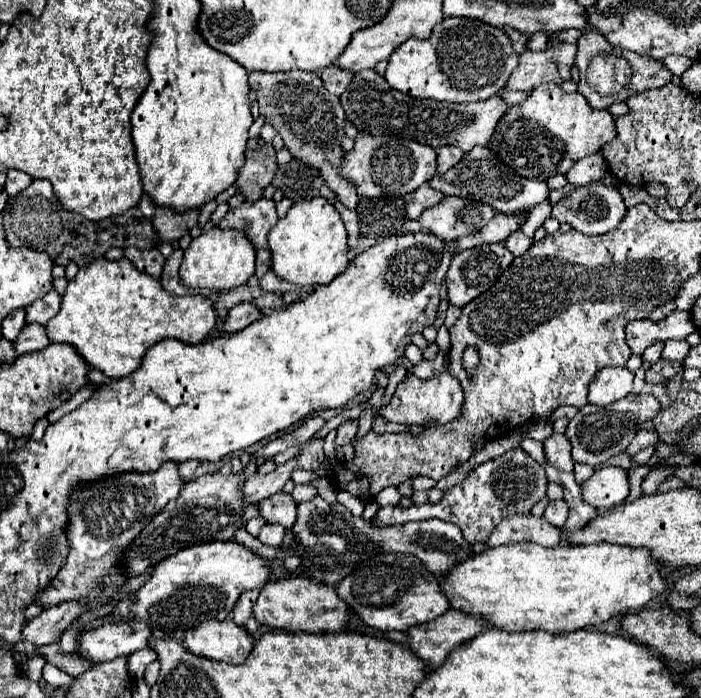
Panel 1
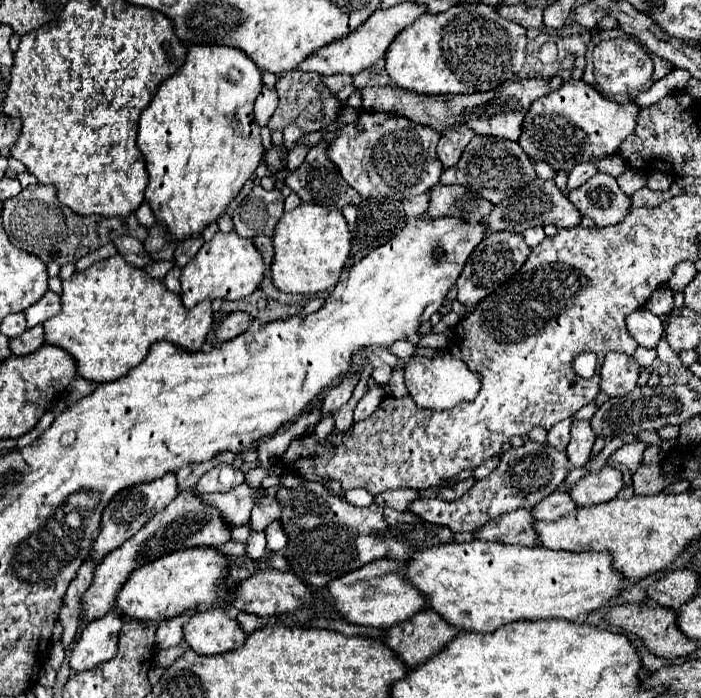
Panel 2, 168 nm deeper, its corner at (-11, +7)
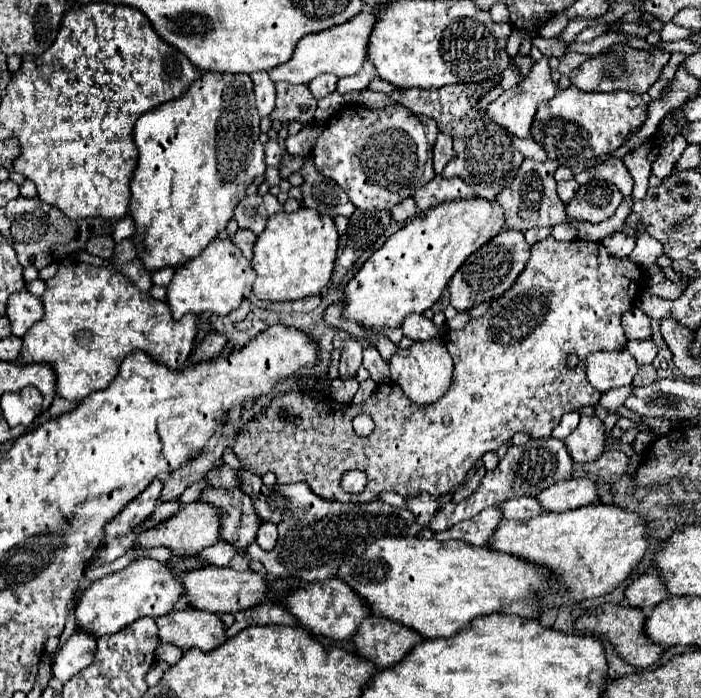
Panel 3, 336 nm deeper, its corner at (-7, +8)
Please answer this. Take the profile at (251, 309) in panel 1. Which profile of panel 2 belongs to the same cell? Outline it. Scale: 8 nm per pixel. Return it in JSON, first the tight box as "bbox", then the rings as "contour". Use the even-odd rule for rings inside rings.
{"bbox":[216,313,252,341],"contour":[[[230,313],[216,331],[216,341],[230,341],[252,325],[248,313]]]}

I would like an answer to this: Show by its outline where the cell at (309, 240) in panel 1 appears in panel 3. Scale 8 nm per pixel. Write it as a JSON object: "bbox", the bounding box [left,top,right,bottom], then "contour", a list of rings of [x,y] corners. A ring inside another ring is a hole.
{"bbox":[252,206,338,302],"contour":[[[304,206],[292,214],[280,212],[272,216],[254,246],[252,268],[258,276],[254,280],[252,290],[256,298],[282,302],[320,294],[320,290],[330,282],[336,252],[338,230],[332,218],[322,216],[320,212]]]}

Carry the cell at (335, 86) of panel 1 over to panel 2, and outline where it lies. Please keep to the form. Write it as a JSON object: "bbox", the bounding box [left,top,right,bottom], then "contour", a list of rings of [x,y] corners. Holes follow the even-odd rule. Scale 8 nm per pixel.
{"bbox":[322,75,348,93],"contour":[[[330,75],[330,77],[322,77],[322,83],[324,83],[332,93],[338,93],[338,91],[348,83],[348,79],[342,77],[342,75]]]}

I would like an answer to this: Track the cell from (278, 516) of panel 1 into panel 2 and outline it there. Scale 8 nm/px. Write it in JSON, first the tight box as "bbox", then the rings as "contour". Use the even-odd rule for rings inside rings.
{"bbox":[250,495,280,531],"contour":[[[264,495],[256,499],[252,507],[252,517],[250,517],[250,529],[252,531],[264,531],[274,519],[280,519],[280,505],[276,505],[274,495]]]}

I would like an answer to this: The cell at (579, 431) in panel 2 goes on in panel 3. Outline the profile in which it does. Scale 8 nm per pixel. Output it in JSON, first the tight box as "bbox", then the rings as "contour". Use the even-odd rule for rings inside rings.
{"bbox":[564,416,604,462],"contour":[[[580,416],[576,430],[564,440],[574,462],[592,462],[604,452],[604,426],[596,416]]]}

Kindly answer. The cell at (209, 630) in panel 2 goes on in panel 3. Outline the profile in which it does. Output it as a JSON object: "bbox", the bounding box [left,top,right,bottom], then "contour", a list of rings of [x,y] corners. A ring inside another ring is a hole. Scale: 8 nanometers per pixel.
{"bbox":[156,608,226,652],"contour":[[[198,608],[174,610],[156,618],[156,624],[160,628],[160,640],[176,644],[182,650],[200,648],[202,652],[212,652],[226,642],[224,622],[216,614]]]}

